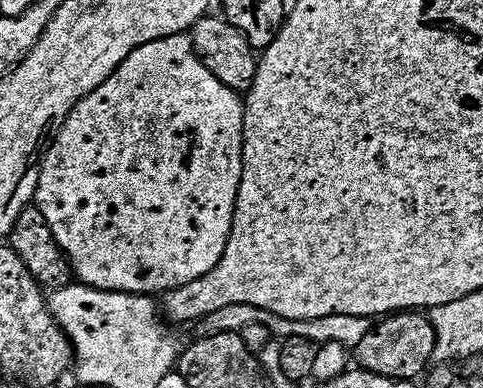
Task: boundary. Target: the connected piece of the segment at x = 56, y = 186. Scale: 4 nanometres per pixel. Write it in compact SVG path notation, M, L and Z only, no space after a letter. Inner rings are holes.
M171 35L168 39L156 39L153 43L135 48L121 62L117 72L98 91L92 91L87 98L77 104L67 123L70 131L61 139L61 151L54 153L53 160L45 167L45 175L43 171L40 176L39 203L41 199L41 211L45 214L42 215L43 222L52 229L55 241L65 250L65 255L69 258L74 276L84 286L93 287L97 291L121 291L126 295L157 297L157 294L160 296L162 293L175 290L176 287L186 287L187 284L204 278L222 266L221 258L227 255L227 250L221 245L221 235L217 235L217 239L201 239L201 243L189 243L189 247L197 248L196 251L192 251L190 256L181 254L181 179L185 179L185 175L201 175L201 167L205 167L205 179L213 183L213 195L217 195L217 199L225 199L225 203L221 203L225 211L229 211L229 203L239 203L239 196L233 191L233 187L241 187L243 182L237 176L237 155L233 155L233 159L225 155L225 163L217 163L217 159L213 159L213 175L209 175L209 159L201 159L201 103L205 103L205 99L217 99L217 103L225 103L225 107L229 107L229 115L233 115L233 123L237 123L237 127L245 127L242 96L230 87L224 87L210 73L207 65L203 65L203 61L197 58L192 42L185 35ZM217 167L221 167L221 171L229 167L229 175L221 175Z

